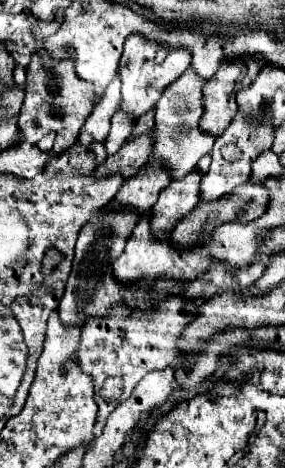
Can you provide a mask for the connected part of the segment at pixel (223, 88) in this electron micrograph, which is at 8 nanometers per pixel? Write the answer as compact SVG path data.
M239 59L223 63L223 67L219 67L215 79L203 87L203 115L199 119L199 129L203 133L219 137L229 127L237 115L237 91L251 85L261 67L263 63L253 59Z

